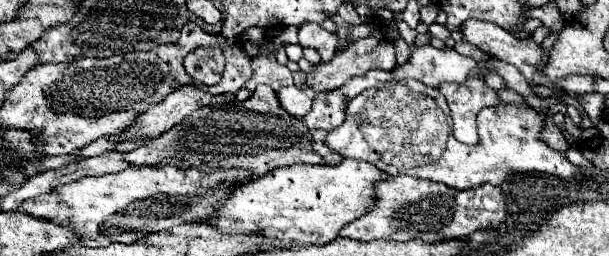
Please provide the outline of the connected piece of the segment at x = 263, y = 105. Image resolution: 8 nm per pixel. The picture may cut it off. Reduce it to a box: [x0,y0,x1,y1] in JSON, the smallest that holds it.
[124,84,322,174]

